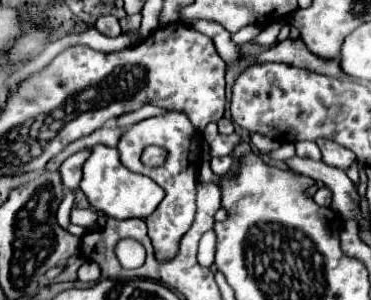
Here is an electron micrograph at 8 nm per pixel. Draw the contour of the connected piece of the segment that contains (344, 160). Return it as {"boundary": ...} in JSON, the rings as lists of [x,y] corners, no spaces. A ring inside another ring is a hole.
{"boundary":[[[317,140],[317,146],[321,148],[323,162],[327,166],[335,166],[335,168],[347,170],[355,162],[355,154],[351,150],[347,150],[347,148],[343,148],[341,144],[335,144],[331,140]]]}

